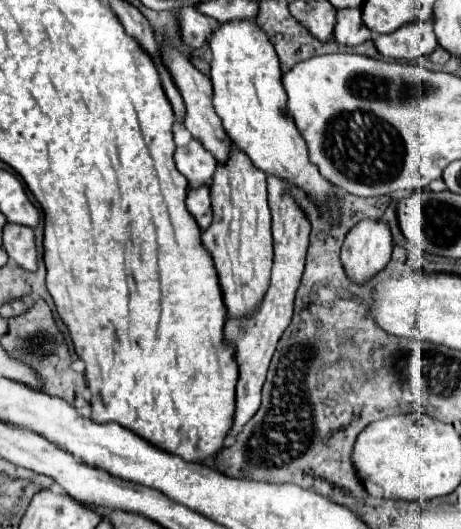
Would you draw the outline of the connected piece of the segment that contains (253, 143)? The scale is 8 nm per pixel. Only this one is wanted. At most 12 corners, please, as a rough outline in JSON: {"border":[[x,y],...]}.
{"border":[[256,20],[210,34],[214,108],[256,168],[336,218]]}

